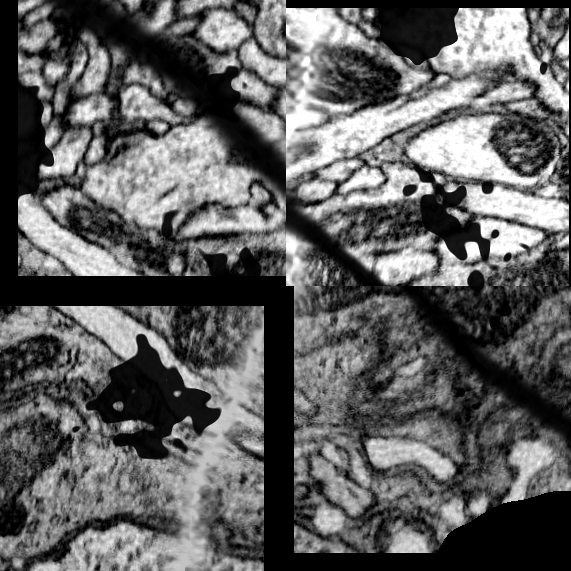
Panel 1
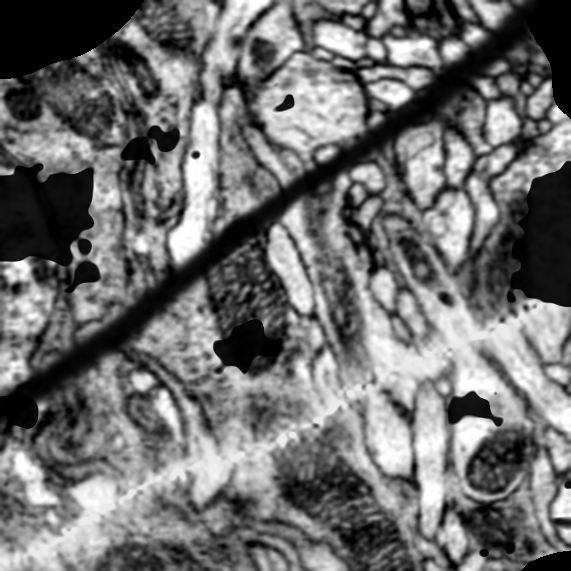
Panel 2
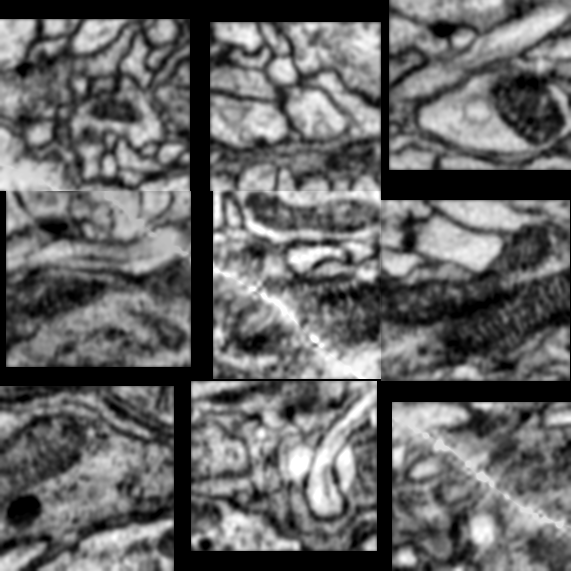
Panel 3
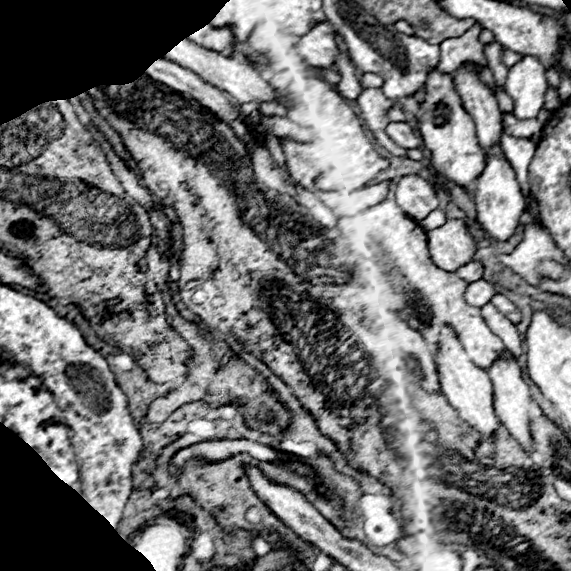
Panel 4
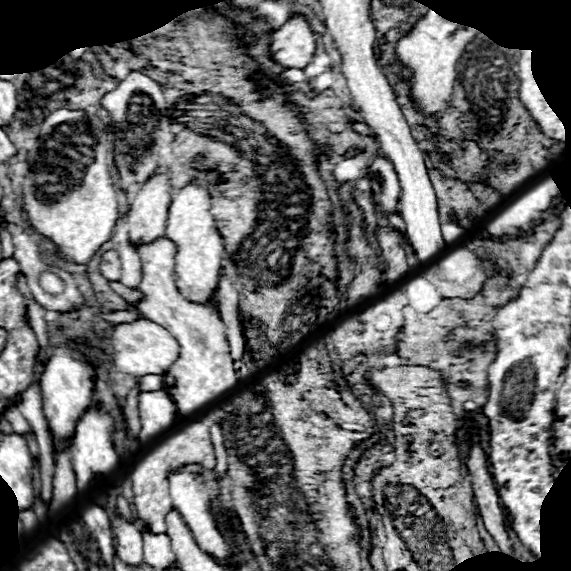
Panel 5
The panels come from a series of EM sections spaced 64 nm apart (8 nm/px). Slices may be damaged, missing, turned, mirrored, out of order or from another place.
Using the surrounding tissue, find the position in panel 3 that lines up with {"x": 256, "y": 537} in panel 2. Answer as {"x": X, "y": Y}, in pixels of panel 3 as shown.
{"x": 550, "y": 411}

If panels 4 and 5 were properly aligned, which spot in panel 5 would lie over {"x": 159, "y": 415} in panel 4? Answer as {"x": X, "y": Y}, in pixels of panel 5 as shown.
{"x": 469, "y": 337}

